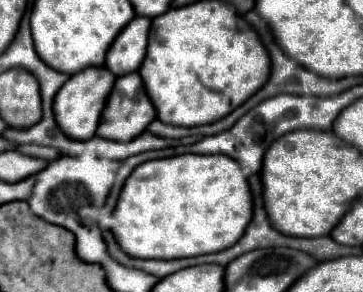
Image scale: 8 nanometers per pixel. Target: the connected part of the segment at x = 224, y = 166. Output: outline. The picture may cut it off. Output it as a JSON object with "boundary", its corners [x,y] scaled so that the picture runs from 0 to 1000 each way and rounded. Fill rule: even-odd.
{"boundary":[[[488,531],[377,565],[350,606],[322,709],[311,716],[306,798],[339,866],[372,887],[504,887],[598,866],[647,839],[691,757],[691,661],[680,606],[653,551],[620,531]]]}

